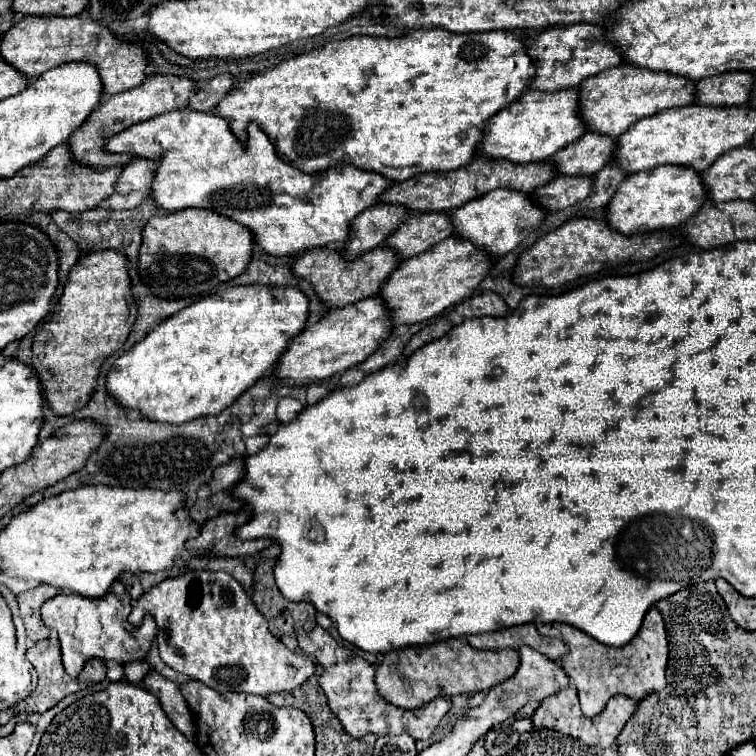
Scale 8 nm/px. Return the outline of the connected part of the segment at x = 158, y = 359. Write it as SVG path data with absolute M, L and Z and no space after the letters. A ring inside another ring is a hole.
M256 284L220 290L166 318L164 324L158 324L144 340L120 356L106 374L106 390L122 408L140 410L142 418L152 422L184 424L202 416L216 416L272 370L290 338L304 330L306 318L308 298L294 286L270 288Z

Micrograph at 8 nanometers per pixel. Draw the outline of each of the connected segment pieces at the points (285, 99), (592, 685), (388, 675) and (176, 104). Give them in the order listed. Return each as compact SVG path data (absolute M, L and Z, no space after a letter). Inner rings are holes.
M432 28L432 30L412 30L402 38L354 36L348 40L328 42L326 46L322 46L318 50L294 56L290 60L284 60L278 66L266 70L264 74L256 74L244 82L238 82L236 86L232 86L228 96L224 96L222 102L214 108L214 114L220 118L226 118L230 128L232 128L232 134L238 136L240 142L244 142L244 144L246 144L248 124L256 122L260 128L264 128L264 132L268 134L272 144L276 144L276 150L280 152L280 156L284 156L288 164L294 164L294 168L300 168L306 174L316 174L316 172L322 172L322 170L326 170L330 166L338 166L338 164L352 164L360 170L376 172L388 180L400 182L400 180L408 180L408 178L422 174L422 172L448 172L448 170L462 168L464 164L472 162L474 152L476 152L476 144L480 142L482 130L486 126L484 122L490 120L496 112L500 112L508 104L512 104L524 90L528 90L528 84L532 80L532 70L534 70L534 66L526 54L522 40L516 38L512 32L506 32L506 30L504 32L452 34L452 32L442 30L442 28Z
M650 608L648 614L644 616L640 632L634 636L634 640L622 648L612 648L604 646L592 636L580 632L578 628L572 628L568 624L552 622L552 624L542 624L538 628L540 634L552 636L562 640L570 652L562 656L562 668L572 678L574 686L578 688L578 698L584 716L596 716L604 710L606 702L616 696L628 696L634 700L642 700L652 692L658 692L666 686L666 662L668 662L668 640L666 640L666 630L662 616L658 608Z
M452 638L426 646L410 646L402 650L392 650L384 656L376 670L376 688L384 700L404 710L414 710L438 696L474 694L488 690L514 676L518 670L518 652L512 648L504 650L476 650L466 638Z
M154 74L154 76L148 76L140 86L136 86L132 90L126 90L126 92L120 92L120 94L114 94L114 96L106 96L100 102L100 108L94 108L92 116L88 116L88 120L80 128L76 128L76 132L68 138L68 146L70 146L74 160L80 162L82 166L98 168L98 170L110 168L110 166L124 166L124 164L132 162L132 156L128 156L128 154L108 154L108 152L104 152L102 150L104 144L114 134L130 128L132 124L138 124L142 120L158 116L160 110L182 110L188 104L188 100L192 98L192 94L196 92L194 86L196 84L188 78Z

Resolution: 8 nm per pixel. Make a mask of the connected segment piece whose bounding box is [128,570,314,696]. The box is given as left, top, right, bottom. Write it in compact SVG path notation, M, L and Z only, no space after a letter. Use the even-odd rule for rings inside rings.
M190 570L180 576L162 580L146 594L142 594L130 612L128 622L132 626L138 626L146 614L150 614L158 624L158 648L162 660L176 672L186 674L192 680L200 680L214 690L268 696L274 692L294 690L314 674L314 662L308 656L288 650L278 638L270 634L264 616L258 612L250 596L244 594L244 588L228 572Z

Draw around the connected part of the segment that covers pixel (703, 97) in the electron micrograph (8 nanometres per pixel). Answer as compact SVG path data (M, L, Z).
M724 72L696 82L694 104L698 106L742 106L752 90L754 74Z

